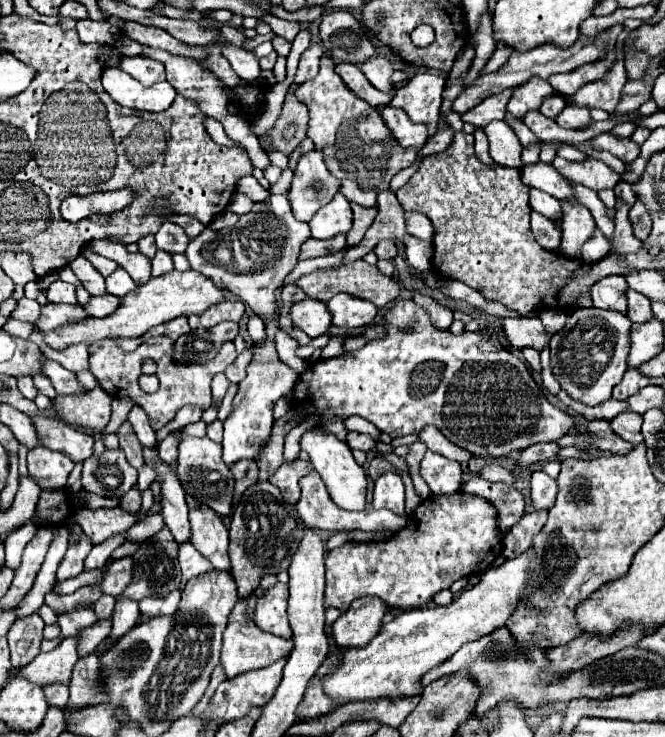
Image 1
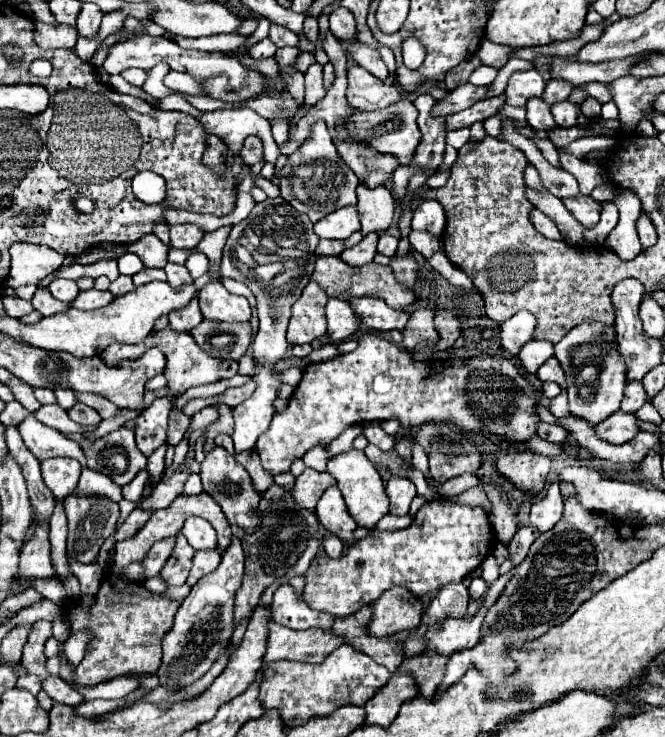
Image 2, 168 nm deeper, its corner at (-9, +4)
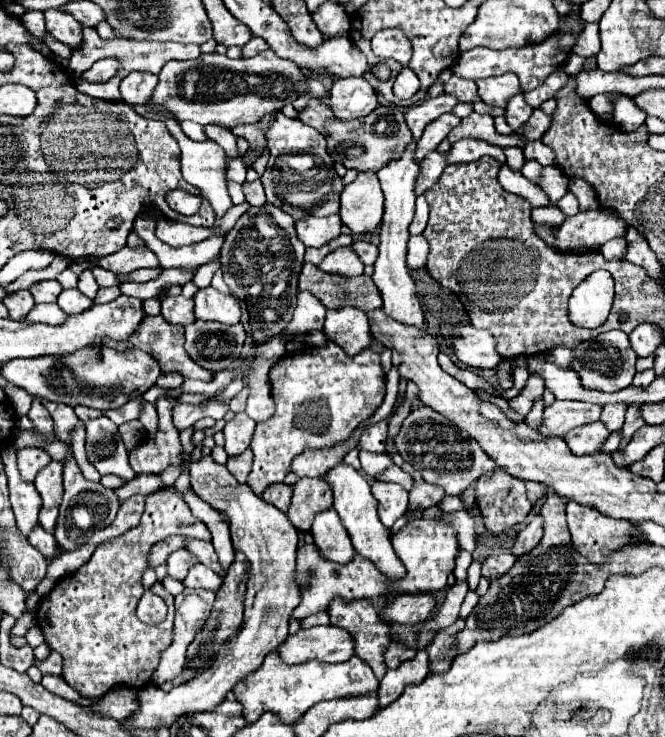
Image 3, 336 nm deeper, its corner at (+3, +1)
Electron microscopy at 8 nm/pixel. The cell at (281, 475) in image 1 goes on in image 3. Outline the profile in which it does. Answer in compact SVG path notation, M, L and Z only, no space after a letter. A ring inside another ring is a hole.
M302 477L294 487L294 497L288 509L288 519L298 531L310 531L316 513L332 507L332 487L328 481Z

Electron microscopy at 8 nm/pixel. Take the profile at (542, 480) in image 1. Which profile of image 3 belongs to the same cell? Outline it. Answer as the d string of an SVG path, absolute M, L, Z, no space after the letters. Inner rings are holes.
M534 515L530 519L530 523L526 525L526 529L522 529L518 533L518 539L512 547L512 553L516 559L520 559L524 553L532 551L538 543L540 543L540 537L542 537L542 515Z

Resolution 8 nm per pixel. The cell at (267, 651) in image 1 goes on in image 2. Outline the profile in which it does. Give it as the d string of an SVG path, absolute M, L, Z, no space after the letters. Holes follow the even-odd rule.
M268 622L268 648L264 654L264 664L276 660L300 660L320 664L332 650L342 646L344 640L324 630L290 630L276 622Z

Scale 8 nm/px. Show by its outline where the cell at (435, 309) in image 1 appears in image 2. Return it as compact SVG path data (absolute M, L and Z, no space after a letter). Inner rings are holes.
M318 256L316 264L314 264L314 272L312 272L310 278L328 296L334 296L334 298L340 298L340 300L346 300L348 296L350 298L354 298L354 296L374 296L374 298L386 300L386 304L390 308L396 308L396 310L410 310L418 300L412 290L408 290L408 288L400 286L400 282L396 282L394 270L390 266L382 266L382 264L376 264L376 262L354 268L346 262L342 262L338 256Z

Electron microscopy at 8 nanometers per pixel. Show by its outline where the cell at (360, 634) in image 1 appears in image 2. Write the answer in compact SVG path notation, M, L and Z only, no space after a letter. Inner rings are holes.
M394 586L386 590L376 602L372 602L372 618L368 622L368 634L384 638L402 630L414 630L420 626L422 604L406 588Z

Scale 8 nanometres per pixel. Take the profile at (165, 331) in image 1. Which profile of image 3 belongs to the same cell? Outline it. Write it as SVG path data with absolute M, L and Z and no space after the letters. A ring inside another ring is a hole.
M182 295L178 297L164 297L162 299L162 315L172 325L188 325L196 321L194 317L194 299L186 299Z

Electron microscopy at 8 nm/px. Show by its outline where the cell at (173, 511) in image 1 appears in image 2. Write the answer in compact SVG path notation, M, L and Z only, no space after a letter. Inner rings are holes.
M188 516L182 528L182 534L186 536L186 540L196 548L216 548L216 532L214 528L198 516Z

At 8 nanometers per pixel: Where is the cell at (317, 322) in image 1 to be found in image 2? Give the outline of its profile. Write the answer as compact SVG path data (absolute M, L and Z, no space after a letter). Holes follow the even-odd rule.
M338 298L328 300L326 322L328 322L328 332L326 334L330 336L332 342L346 340L360 326L356 314L350 310L350 304L346 300L338 300Z

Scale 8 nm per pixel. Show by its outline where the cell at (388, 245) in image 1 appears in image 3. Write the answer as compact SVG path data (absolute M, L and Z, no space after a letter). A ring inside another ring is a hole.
M354 241L352 243L352 249L354 253L358 253L360 261L364 265L374 265L376 257L378 257L378 247L374 243L368 243L368 241Z

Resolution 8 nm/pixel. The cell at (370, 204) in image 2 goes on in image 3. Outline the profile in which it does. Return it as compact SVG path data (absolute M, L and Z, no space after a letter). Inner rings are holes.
M372 171L358 173L356 181L346 185L340 195L340 213L338 215L340 215L342 223L356 235L370 233L374 229L378 229L378 225L382 221L382 213L384 213L384 195L382 195L376 173L372 173Z

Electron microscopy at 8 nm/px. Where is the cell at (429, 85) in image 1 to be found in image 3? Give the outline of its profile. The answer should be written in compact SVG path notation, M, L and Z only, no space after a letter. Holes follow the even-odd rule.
M412 141L408 145L408 149L404 151L404 155L398 161L392 161L390 165L386 165L384 169L378 171L386 203L384 203L384 217L382 217L382 227L380 227L380 245L378 245L380 255L374 263L376 271L374 271L372 279L382 293L382 299L384 299L382 311L388 313L388 317L392 317L404 325L414 325L416 329L424 331L424 313L420 309L414 281L412 281L408 267L406 267L406 243L410 237L408 225L414 219L414 201L416 201L414 183L416 183L416 177L420 173L420 165L412 159L414 149L416 149L416 141Z

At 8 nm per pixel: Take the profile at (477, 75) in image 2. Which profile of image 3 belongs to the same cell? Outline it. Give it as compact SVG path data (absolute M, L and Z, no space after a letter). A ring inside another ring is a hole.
M452 75L452 77L444 83L444 93L452 93L460 103L472 103L476 113L488 113L488 115L492 115L492 117L504 115L504 109L486 105L484 101L480 101L480 97L476 97L476 83L474 83L474 81L460 79L460 77Z

